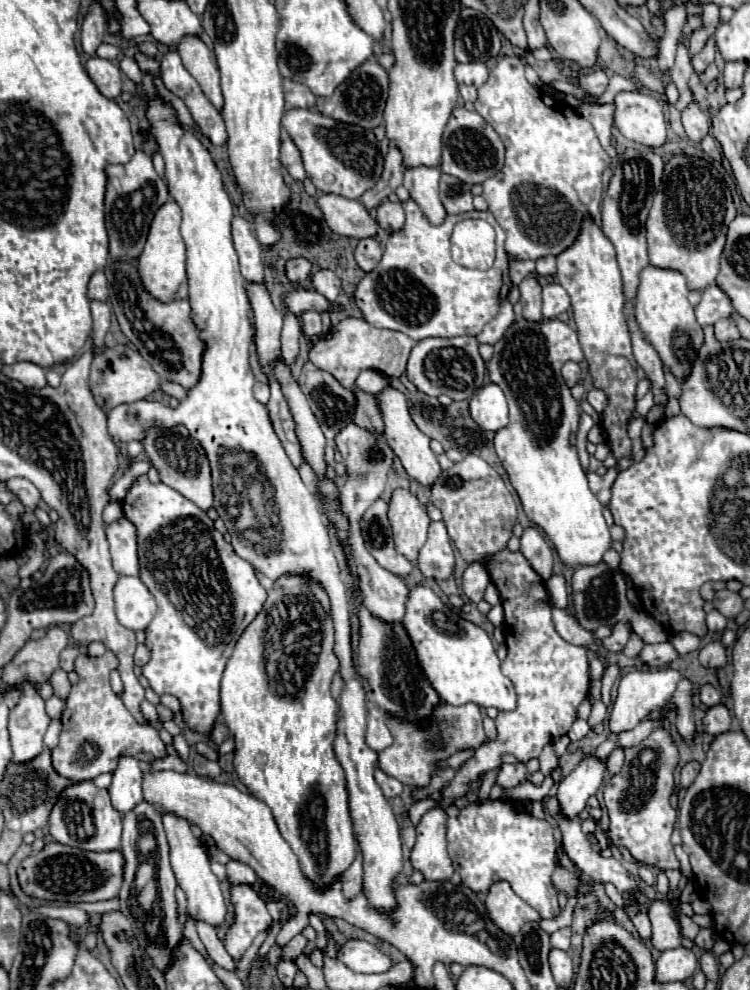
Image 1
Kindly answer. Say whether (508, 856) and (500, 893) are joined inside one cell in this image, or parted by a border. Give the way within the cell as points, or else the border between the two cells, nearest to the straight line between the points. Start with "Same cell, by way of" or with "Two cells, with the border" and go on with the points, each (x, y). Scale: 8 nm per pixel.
Two cells, with the border (487, 894), (492, 885), (507, 881), (514, 890), (514, 893), (520, 899), (527, 901), (528, 905), (539, 913), (540, 919)

